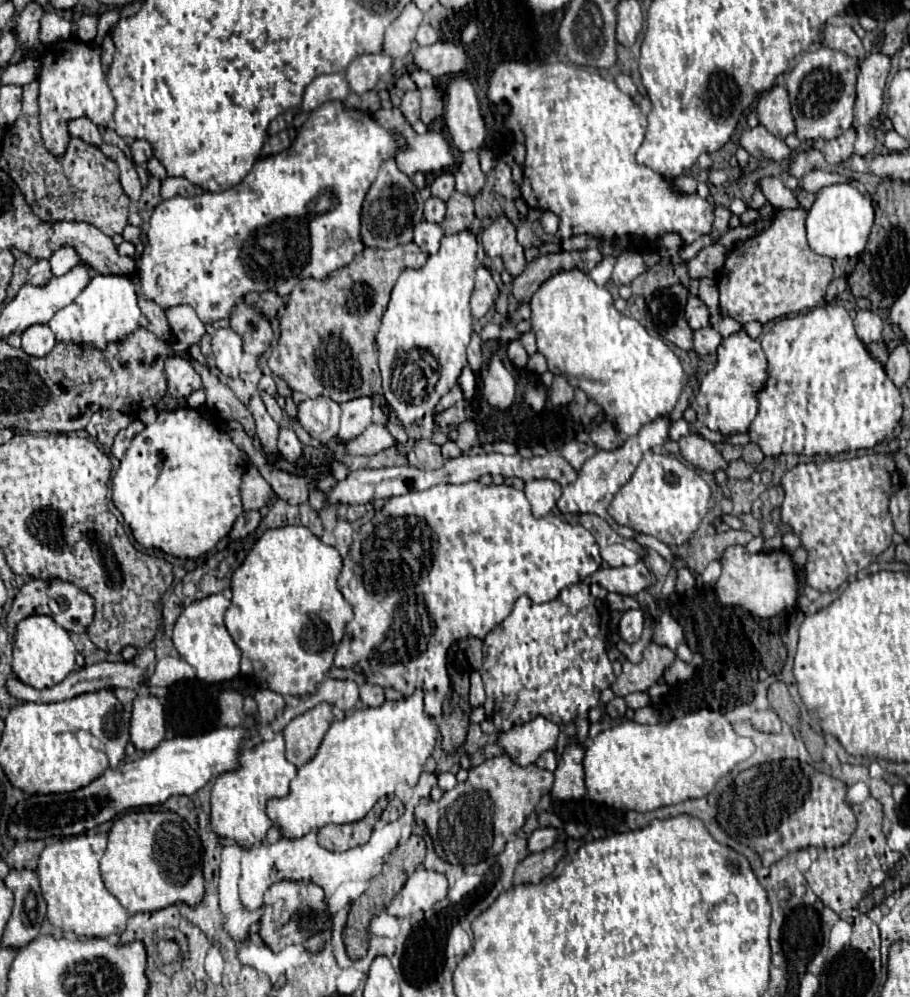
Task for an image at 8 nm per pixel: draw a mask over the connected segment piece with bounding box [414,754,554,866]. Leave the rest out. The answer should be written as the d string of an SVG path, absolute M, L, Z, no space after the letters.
M508 754L482 762L468 772L468 780L434 802L422 798L414 810L416 824L424 824L436 854L448 864L478 864L500 854L508 840L524 826L540 798L550 792L554 774L536 764L518 766Z

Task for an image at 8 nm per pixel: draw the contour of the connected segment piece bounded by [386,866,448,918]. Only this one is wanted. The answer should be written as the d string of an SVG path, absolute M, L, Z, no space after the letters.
M418 866L412 876L408 876L404 888L396 894L392 904L386 908L390 916L410 918L416 912L430 910L436 902L446 898L448 882L446 876Z

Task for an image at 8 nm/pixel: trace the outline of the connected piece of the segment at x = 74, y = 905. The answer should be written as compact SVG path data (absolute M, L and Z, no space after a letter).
M78 834L64 840L58 840L50 846L46 846L38 860L38 880L42 888L42 896L48 904L48 920L52 926L60 928L62 932L74 932L76 936L110 936L110 934L122 934L126 930L128 922L128 910L106 890L102 878L100 878L100 860L106 850L106 836L104 834Z

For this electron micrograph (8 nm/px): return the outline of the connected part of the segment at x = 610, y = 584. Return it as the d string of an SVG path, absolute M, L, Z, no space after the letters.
M638 560L634 566L620 566L620 568L600 568L588 580L598 582L608 592L616 592L622 596L636 596L638 592L656 584L656 576Z

